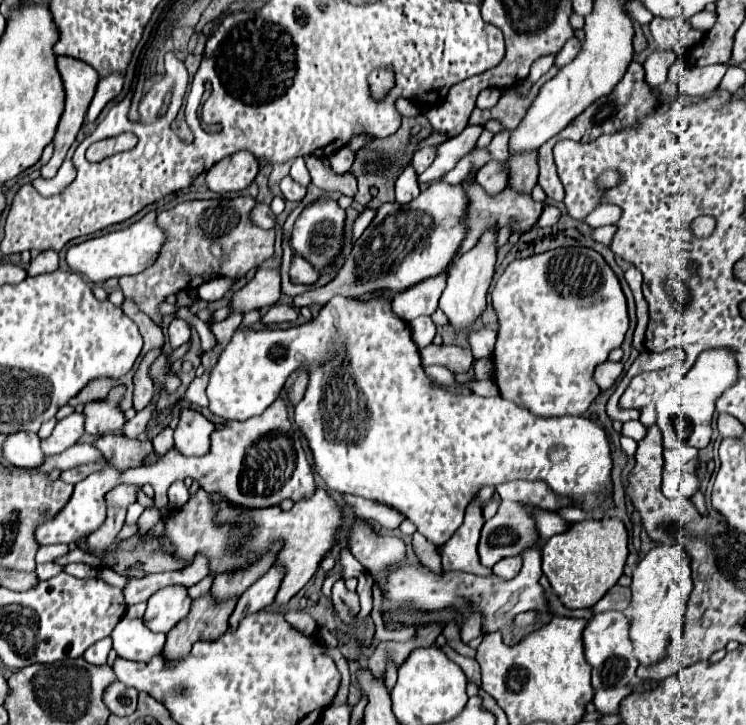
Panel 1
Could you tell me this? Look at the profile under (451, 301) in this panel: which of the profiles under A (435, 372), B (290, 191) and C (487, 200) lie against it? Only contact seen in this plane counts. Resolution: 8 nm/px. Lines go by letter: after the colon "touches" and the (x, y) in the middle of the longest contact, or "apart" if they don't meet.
A: apart
B: apart
C: touches (477, 240)

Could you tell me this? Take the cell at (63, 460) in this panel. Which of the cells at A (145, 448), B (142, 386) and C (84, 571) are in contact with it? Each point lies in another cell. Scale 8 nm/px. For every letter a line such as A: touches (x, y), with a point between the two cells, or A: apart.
A: touches (100, 453)
B: apart
C: apart

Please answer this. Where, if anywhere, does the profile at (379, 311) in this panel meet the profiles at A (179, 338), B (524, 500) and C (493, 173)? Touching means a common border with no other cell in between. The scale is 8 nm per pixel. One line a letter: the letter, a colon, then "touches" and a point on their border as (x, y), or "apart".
A: apart
B: touches (531, 481)
C: apart

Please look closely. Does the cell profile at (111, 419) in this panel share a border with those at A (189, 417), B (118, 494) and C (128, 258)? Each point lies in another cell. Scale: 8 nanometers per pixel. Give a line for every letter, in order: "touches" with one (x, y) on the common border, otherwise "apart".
A: apart
B: apart
C: apart

